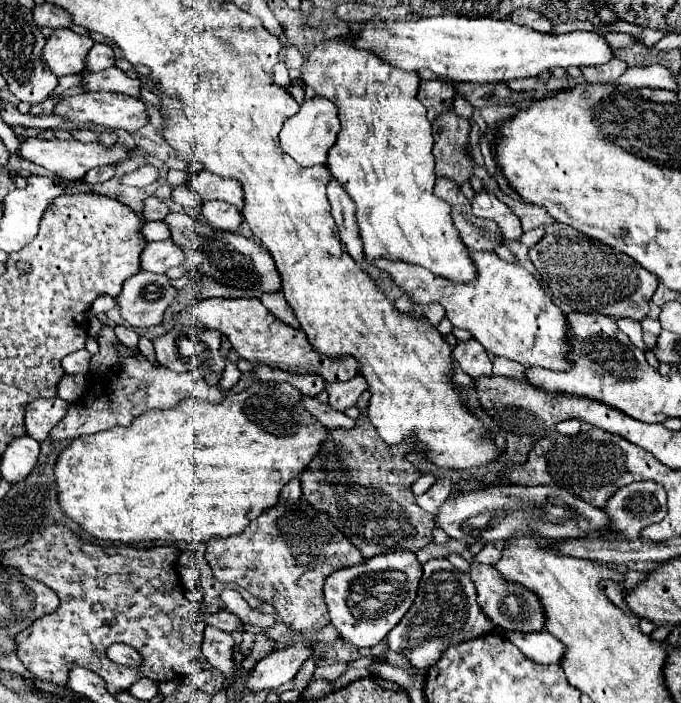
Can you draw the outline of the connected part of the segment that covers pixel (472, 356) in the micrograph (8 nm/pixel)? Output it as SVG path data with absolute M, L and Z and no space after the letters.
M467 340L467 342L457 342L453 348L453 360L461 366L463 372L469 372L471 378L479 376L491 376L491 360L485 352L485 348L477 340Z

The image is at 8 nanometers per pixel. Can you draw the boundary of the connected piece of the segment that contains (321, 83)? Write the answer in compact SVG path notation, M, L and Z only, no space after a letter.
M349 32L325 40L325 44L317 44L301 68L301 80L313 86L319 96L331 98L331 102L339 108L341 132L335 148L329 152L327 168L335 178L339 178L347 194L351 194L357 204L357 224L365 256L369 260L389 258L419 264L447 280L469 282L475 278L475 266L471 264L469 250L451 222L447 204L433 194L435 156L431 152L431 124L425 116L423 104L417 100L421 78L417 72L409 72L381 60L375 52L367 52L367 48L357 48L355 40L357 36Z

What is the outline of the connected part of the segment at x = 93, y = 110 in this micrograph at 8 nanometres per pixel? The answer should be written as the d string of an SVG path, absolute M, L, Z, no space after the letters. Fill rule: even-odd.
M83 92L75 94L69 98L61 98L57 106L53 108L55 116L63 118L65 122L85 128L89 124L103 126L107 130L127 130L127 132L137 132L149 122L147 108L139 98L131 98L127 94L113 94L113 92Z

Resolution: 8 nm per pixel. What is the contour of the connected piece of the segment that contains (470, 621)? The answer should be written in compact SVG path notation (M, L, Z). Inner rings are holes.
M435 558L423 564L423 578L419 582L417 598L407 616L387 634L385 642L391 652L403 654L417 670L427 670L443 656L451 644L459 644L495 630L495 624L485 616L477 604L477 590L471 574L457 570L447 558Z

